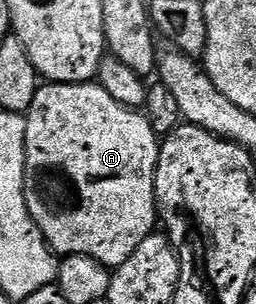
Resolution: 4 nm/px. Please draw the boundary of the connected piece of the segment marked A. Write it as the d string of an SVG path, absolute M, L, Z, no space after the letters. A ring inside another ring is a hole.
M45 82L40 85L35 94L35 102L29 108L25 116L25 158L27 161L27 172L30 177L37 176L37 200L32 201L31 211L33 221L41 228L41 233L45 236L45 241L53 249L58 257L66 256L90 256L104 264L106 268L115 270L131 254L135 254L135 246L143 242L143 238L154 235L155 229L159 224L159 213L157 210L157 191L155 190L155 178L157 177L157 159L161 153L161 144L155 130L149 125L149 118L140 111L124 108L107 90L103 90L100 84L90 82L88 84L55 84ZM65 180L65 188L69 191L69 196L73 201L64 208L59 201L53 197L53 184L61 184Z

